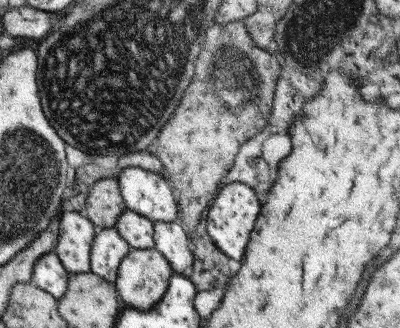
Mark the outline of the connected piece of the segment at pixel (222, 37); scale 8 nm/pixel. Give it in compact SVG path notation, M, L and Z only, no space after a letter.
M244 21L214 23L206 32L206 44L198 54L194 80L186 90L182 104L176 108L168 124L162 128L155 153L164 163L166 173L170 175L172 188L180 191L177 199L178 222L189 238L190 232L196 229L204 208L216 198L222 187L220 182L232 168L240 147L262 131L268 123L272 113L274 88L277 87L276 80L280 73L280 62L274 53L261 49L254 43Z

